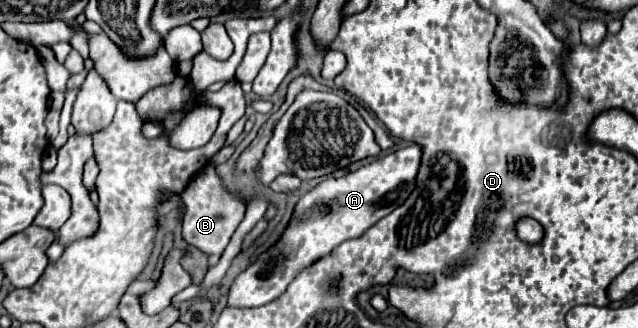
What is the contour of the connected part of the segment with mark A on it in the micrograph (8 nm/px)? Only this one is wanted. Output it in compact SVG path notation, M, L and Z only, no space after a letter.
M411 144L371 164L341 176L327 178L311 192L307 192L295 206L291 222L281 240L263 252L251 266L247 266L231 284L227 294L227 306L233 308L257 308L279 298L287 284L307 266L327 256L335 246L345 240L359 238L367 228L395 210L407 200L415 188L415 176L421 162L421 148Z

